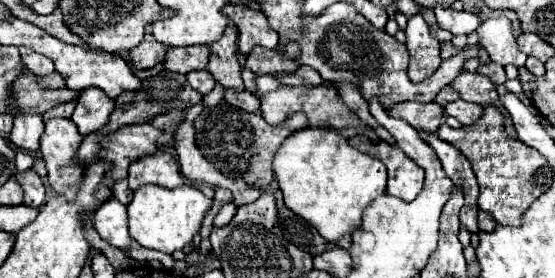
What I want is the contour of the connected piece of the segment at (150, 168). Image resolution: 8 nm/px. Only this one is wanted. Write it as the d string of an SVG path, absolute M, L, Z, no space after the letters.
M160 150L152 156L144 156L136 162L132 162L130 170L128 170L128 182L130 182L132 190L136 190L144 184L176 188L176 186L184 186L186 178L180 172L180 166L174 160L174 156Z

